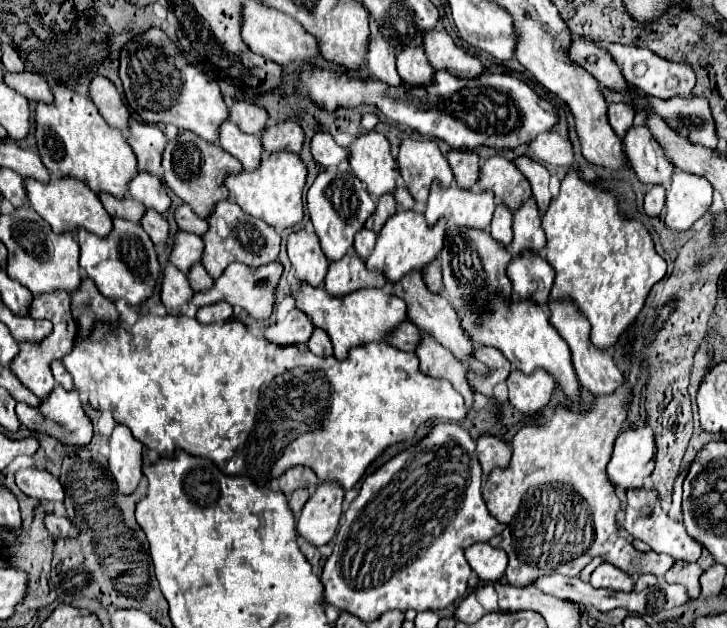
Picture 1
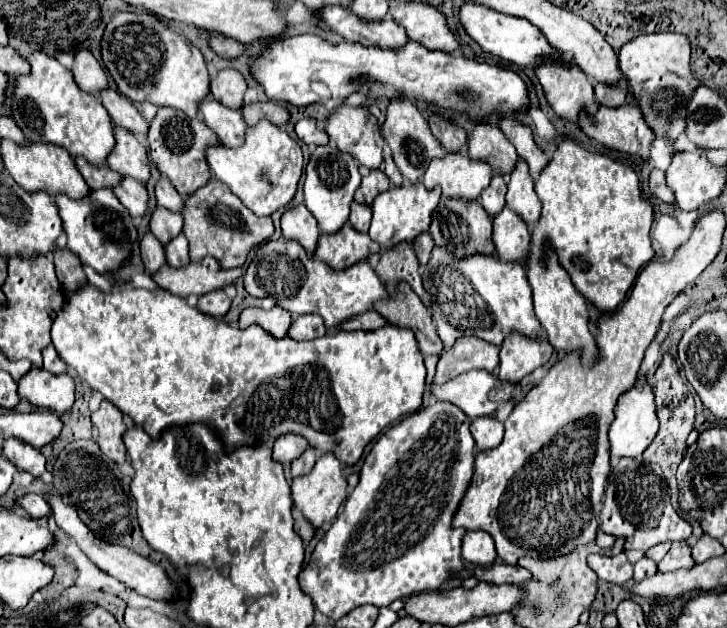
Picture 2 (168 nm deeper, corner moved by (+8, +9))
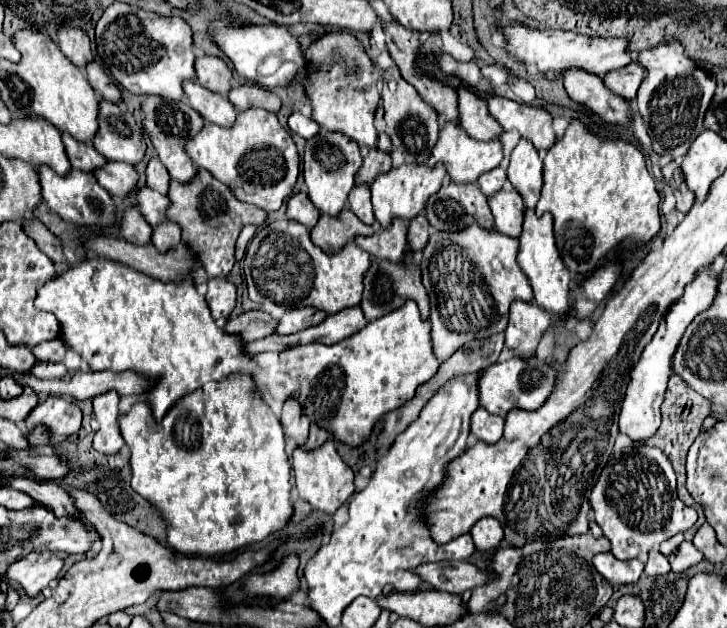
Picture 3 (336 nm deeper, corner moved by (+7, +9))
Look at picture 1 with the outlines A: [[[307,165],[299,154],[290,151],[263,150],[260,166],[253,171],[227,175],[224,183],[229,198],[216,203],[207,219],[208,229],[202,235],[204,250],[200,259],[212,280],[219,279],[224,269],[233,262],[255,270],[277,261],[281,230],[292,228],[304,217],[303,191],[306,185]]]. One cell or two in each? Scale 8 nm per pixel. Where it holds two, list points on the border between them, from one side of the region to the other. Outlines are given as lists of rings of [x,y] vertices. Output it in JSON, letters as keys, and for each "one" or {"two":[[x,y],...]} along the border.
{"A":{"two":[[229,198],[245,212],[260,218],[279,231]]}}

